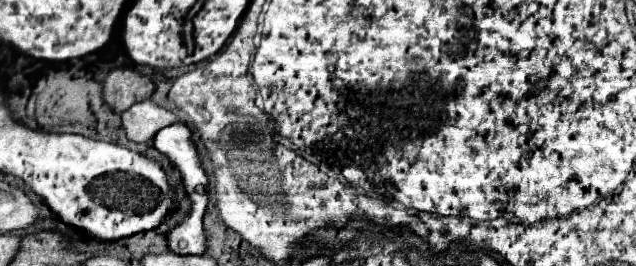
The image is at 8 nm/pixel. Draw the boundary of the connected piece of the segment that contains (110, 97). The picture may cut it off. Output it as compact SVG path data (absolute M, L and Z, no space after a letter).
M114 70L104 80L104 100L114 112L122 114L132 104L148 100L154 92L154 82L136 70Z

